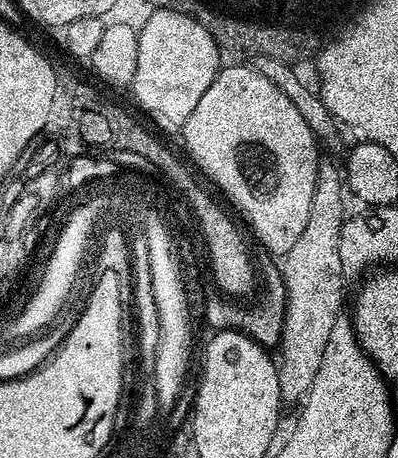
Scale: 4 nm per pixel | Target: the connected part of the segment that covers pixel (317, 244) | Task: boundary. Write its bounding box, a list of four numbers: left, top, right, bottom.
[276,160,346,402]

